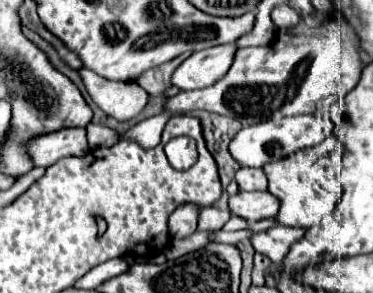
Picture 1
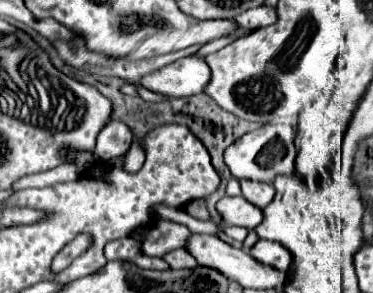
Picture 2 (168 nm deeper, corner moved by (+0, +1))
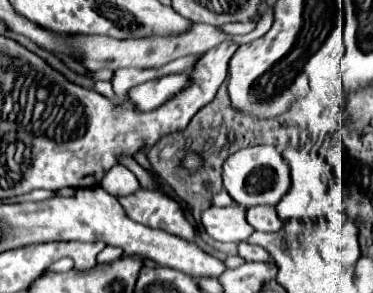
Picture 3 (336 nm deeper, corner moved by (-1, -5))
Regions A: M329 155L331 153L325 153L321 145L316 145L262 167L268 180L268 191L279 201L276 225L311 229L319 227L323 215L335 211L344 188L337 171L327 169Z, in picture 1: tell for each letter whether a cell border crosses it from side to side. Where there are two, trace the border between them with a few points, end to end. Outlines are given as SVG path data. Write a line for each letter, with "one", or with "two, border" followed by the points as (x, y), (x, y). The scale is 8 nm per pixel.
A: one

